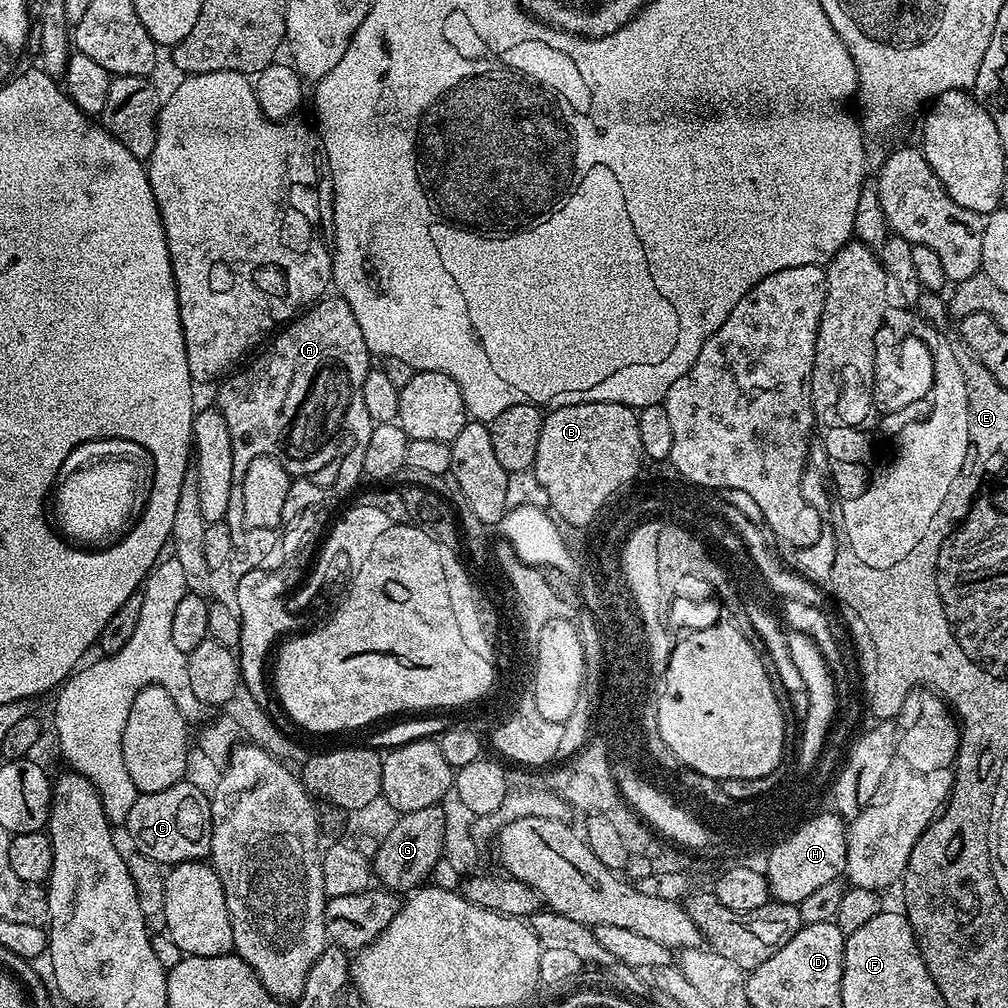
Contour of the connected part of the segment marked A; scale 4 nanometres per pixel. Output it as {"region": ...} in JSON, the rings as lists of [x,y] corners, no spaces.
{"region":[[[321,298],[317,300],[316,303],[311,305],[307,310],[301,311],[291,322],[283,325],[283,327],[271,337],[271,340],[273,339],[272,345],[270,345],[270,340],[267,347],[263,349],[265,352],[262,353],[253,364],[245,363],[243,367],[236,370],[241,370],[241,372],[233,371],[231,375],[223,381],[225,384],[217,390],[216,400],[214,400],[215,407],[220,409],[222,418],[226,418],[226,426],[230,426],[230,442],[234,450],[233,486],[235,486],[235,488],[280,488],[282,502],[286,504],[286,508],[288,508],[290,512],[288,512],[288,516],[282,516],[282,518],[280,518],[276,524],[272,524],[272,526],[283,526],[285,529],[296,520],[300,513],[308,509],[315,509],[317,506],[325,503],[321,496],[314,496],[314,492],[329,492],[330,494],[326,494],[326,502],[328,502],[333,498],[339,498],[343,492],[350,491],[359,480],[362,480],[364,476],[362,458],[366,458],[366,446],[370,442],[370,434],[374,427],[374,421],[370,418],[370,413],[367,412],[366,405],[362,403],[362,382],[366,382],[366,374],[370,371],[370,364],[368,364],[368,360],[370,361],[370,353],[366,342],[362,338],[362,330],[358,326],[358,318],[354,318],[354,310],[350,310],[350,306],[345,300],[339,298],[333,298],[333,300],[328,299],[329,298]]]}

